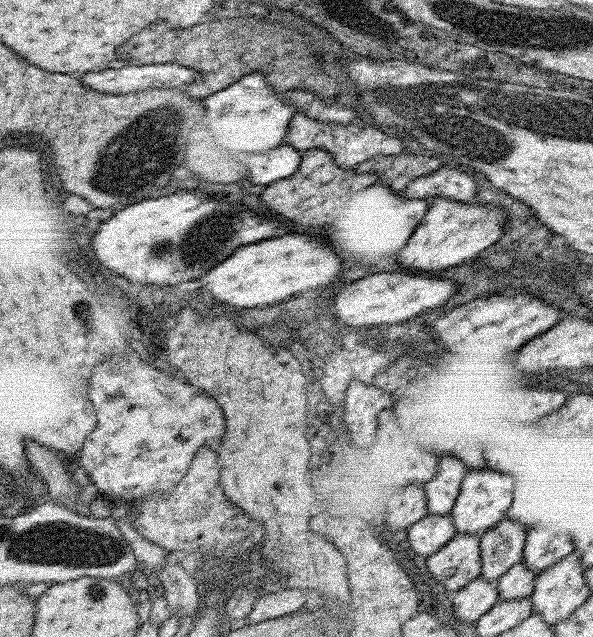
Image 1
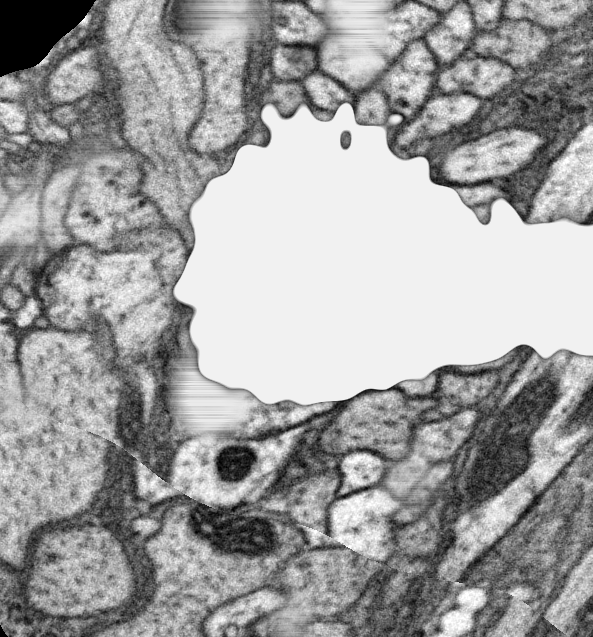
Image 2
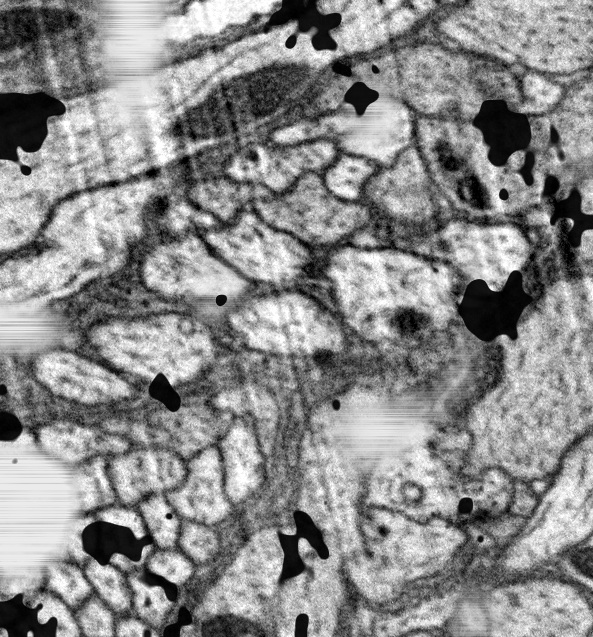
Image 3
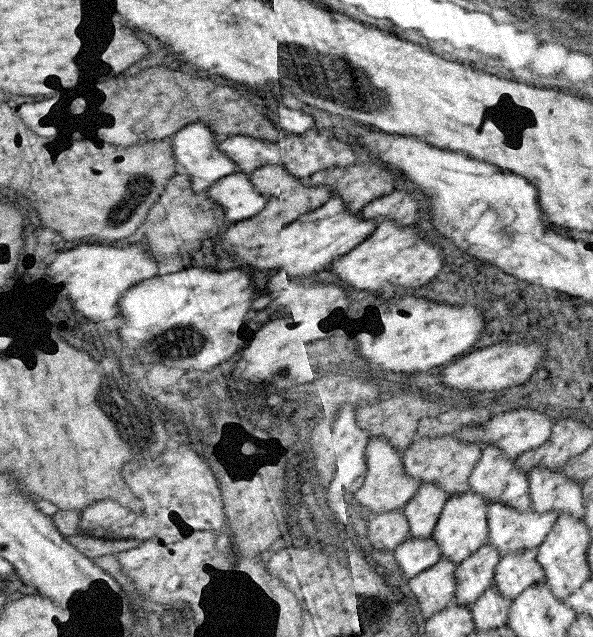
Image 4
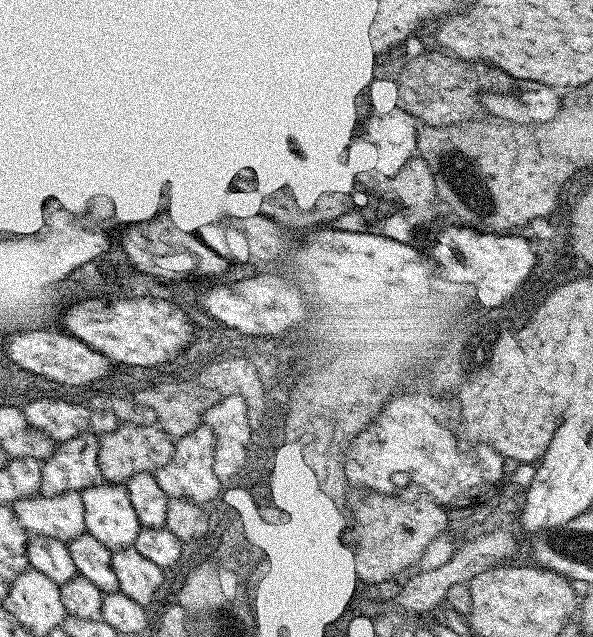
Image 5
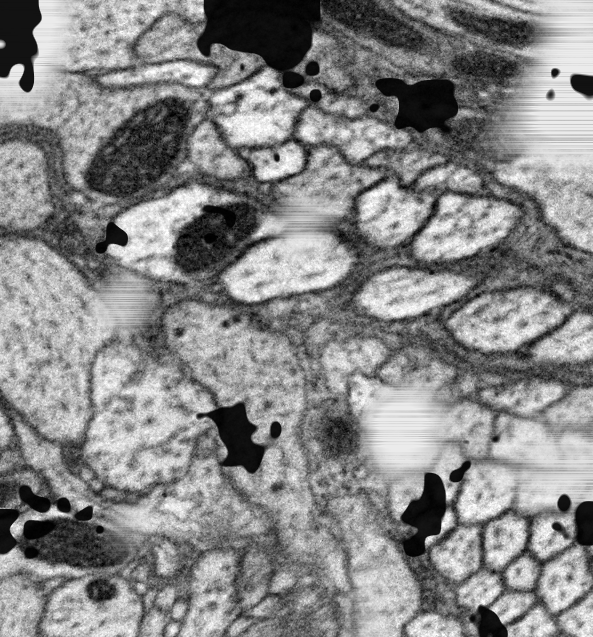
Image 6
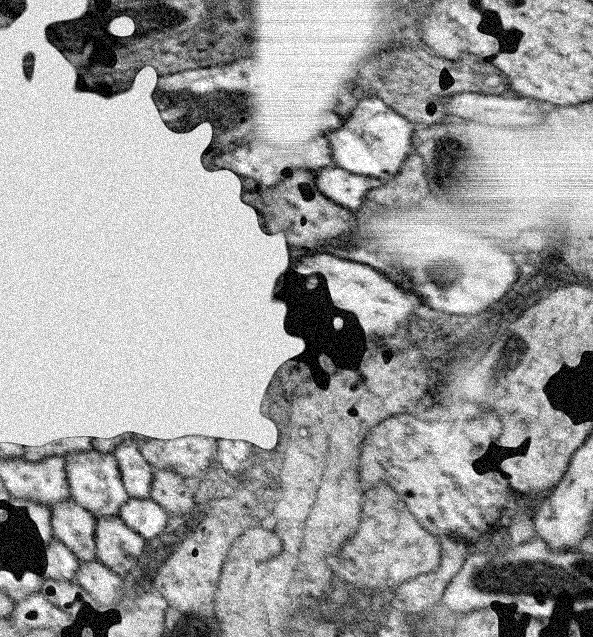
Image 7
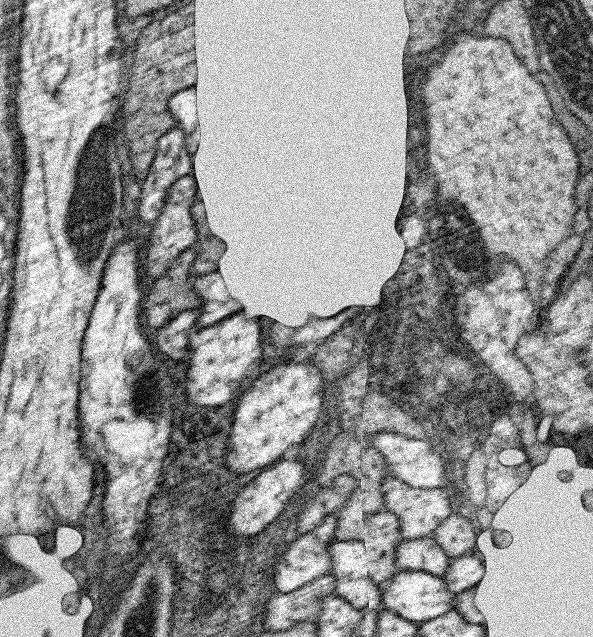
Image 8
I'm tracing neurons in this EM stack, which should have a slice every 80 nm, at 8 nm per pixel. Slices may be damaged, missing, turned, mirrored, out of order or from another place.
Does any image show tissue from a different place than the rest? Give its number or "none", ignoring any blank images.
none

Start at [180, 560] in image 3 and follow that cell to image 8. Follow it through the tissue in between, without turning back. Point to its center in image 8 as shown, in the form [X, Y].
[464, 572]

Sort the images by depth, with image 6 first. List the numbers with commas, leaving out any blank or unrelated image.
6, 1, 7, 2, 5, 3, 4, 8

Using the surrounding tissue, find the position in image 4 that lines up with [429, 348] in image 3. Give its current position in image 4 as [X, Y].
[165, 367]

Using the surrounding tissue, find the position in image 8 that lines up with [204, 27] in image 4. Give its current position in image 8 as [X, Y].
[75, 61]

